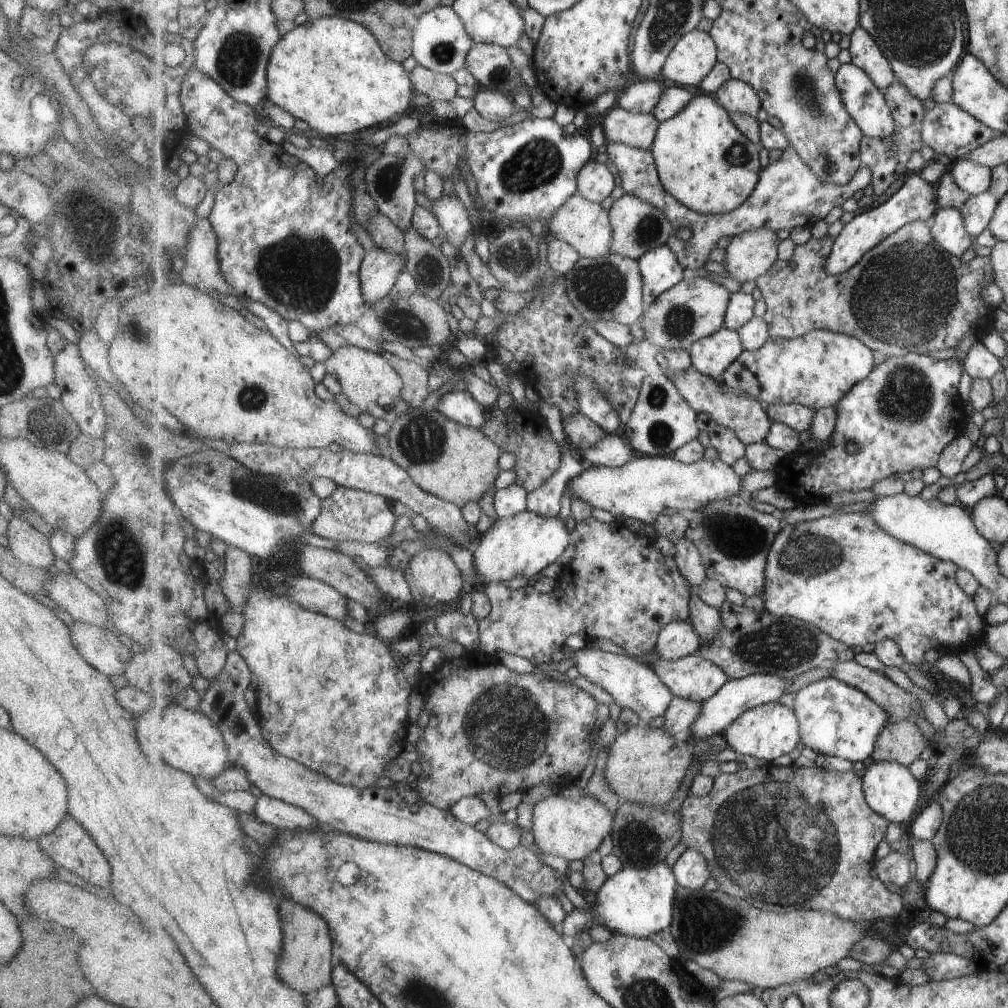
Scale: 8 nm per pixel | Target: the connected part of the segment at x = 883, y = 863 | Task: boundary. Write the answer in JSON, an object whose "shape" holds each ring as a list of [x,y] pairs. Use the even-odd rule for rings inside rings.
{"shape":[[[903,852],[889,853],[882,860],[876,860],[875,869],[878,872],[879,879],[888,887],[899,889],[907,886],[914,875],[911,870],[911,860]]]}

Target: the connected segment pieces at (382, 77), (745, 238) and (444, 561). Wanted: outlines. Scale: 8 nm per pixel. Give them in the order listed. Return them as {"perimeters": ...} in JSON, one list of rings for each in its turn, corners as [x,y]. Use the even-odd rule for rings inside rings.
{"perimeters":[[[[333,16],[311,19],[282,38],[269,62],[268,82],[268,99],[297,120],[305,120],[314,133],[326,140],[373,126],[386,126],[386,122],[395,121],[391,119],[393,116],[402,119],[415,94],[412,75],[403,64],[389,58],[368,27]]],[[[759,228],[734,237],[726,250],[724,267],[741,283],[756,282],[779,260],[779,236],[773,230]]],[[[427,546],[407,568],[407,582],[419,604],[437,606],[453,602],[463,594],[465,574],[441,548]]]]}

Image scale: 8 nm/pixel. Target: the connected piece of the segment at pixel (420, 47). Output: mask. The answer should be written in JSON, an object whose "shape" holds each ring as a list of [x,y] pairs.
{"shape":[[[439,6],[420,19],[414,31],[412,50],[418,65],[425,66],[425,68],[439,74],[451,74],[452,76],[453,72],[457,72],[459,69],[467,69],[468,56],[475,45],[473,38],[469,36],[468,31],[465,29],[464,20],[461,19],[461,16],[452,7]]]}

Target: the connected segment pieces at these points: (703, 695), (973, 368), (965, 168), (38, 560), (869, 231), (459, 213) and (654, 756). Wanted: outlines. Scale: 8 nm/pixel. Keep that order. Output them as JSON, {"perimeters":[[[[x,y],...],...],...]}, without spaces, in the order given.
{"perimeters":[[[[654,653],[642,661],[648,662],[675,697],[683,699],[708,702],[730,682],[721,666],[697,653],[678,660],[667,660]]],[[[979,340],[971,344],[961,364],[962,370],[965,370],[969,377],[976,379],[989,380],[993,374],[1003,372],[999,358],[995,358]]],[[[965,157],[955,162],[951,172],[957,187],[970,196],[986,192],[991,184],[991,168],[973,164]]],[[[15,517],[8,521],[7,535],[8,550],[18,562],[37,570],[51,570],[56,557],[47,537]]],[[[911,175],[901,188],[885,203],[858,214],[846,224],[834,240],[833,250],[825,270],[829,274],[842,274],[853,269],[861,260],[876,248],[885,238],[914,221],[932,220],[938,212],[936,184],[929,184],[921,176]]],[[[417,192],[415,200],[417,200],[417,206],[427,208],[437,217],[444,237],[452,247],[457,248],[461,253],[461,244],[465,242],[465,238],[474,228],[471,220],[469,220],[467,210],[465,210],[465,206],[463,206],[463,202],[459,200],[457,194],[455,197],[443,194],[439,200],[431,200],[424,192]]],[[[642,723],[624,734],[618,734],[611,752],[608,752],[604,776],[620,801],[635,800],[641,804],[660,806],[673,800],[675,792],[685,781],[694,758],[691,741],[683,736],[673,736],[663,727],[651,728]]]]}

